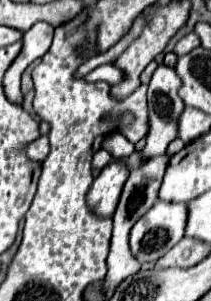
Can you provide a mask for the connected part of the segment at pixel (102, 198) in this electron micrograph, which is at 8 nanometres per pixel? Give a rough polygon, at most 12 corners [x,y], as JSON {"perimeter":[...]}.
{"perimeter":[[113,158],[87,194],[91,210],[113,216],[129,178],[127,158]]}

